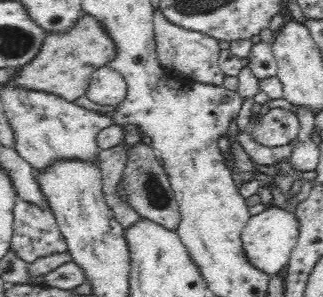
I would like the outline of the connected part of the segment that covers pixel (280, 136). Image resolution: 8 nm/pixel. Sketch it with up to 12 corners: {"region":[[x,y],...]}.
{"region":[[269,109],[252,127],[251,138],[263,146],[297,140],[297,115]]}

